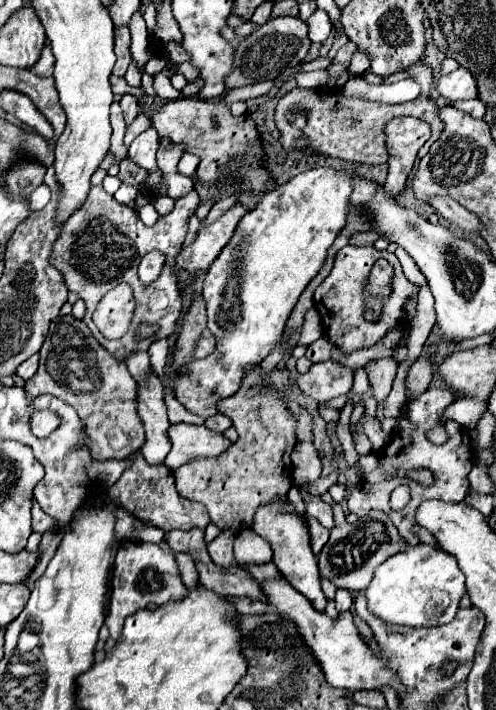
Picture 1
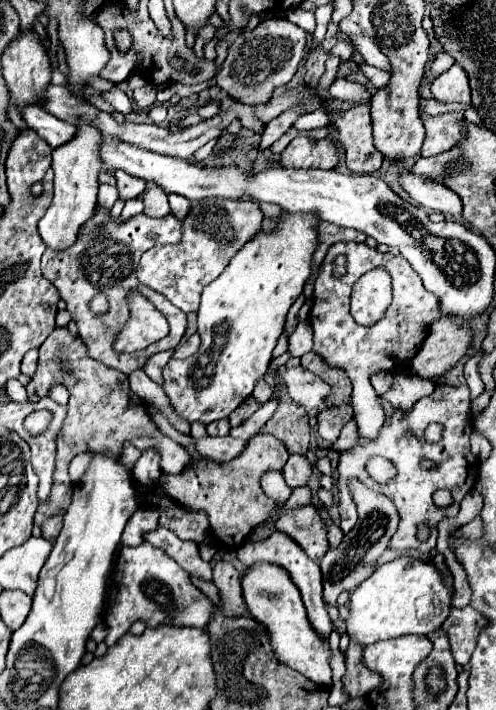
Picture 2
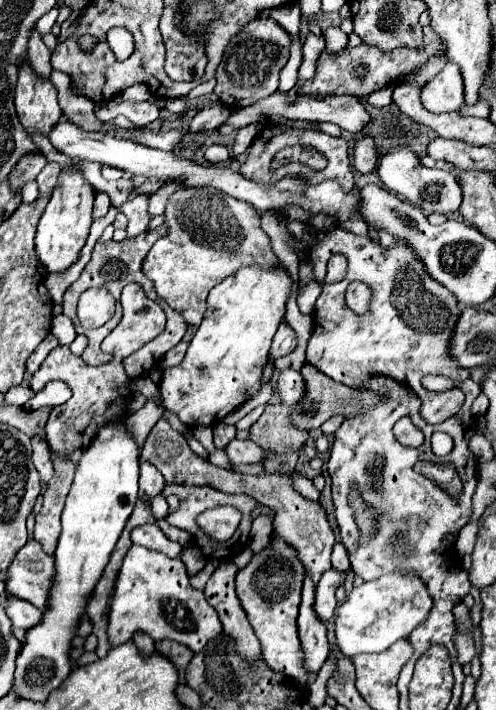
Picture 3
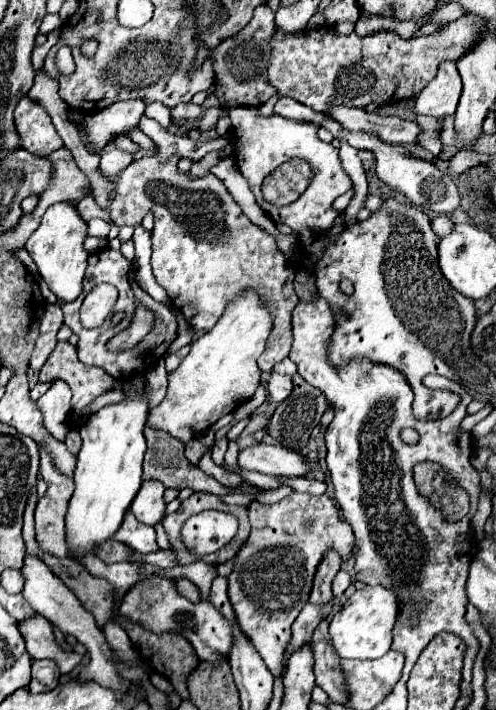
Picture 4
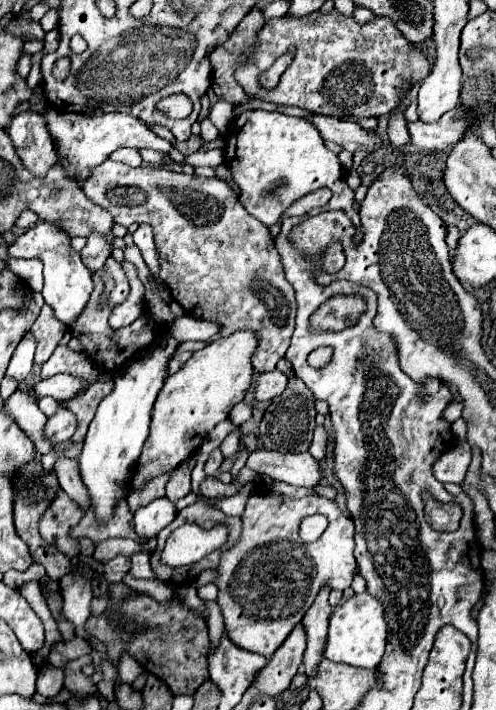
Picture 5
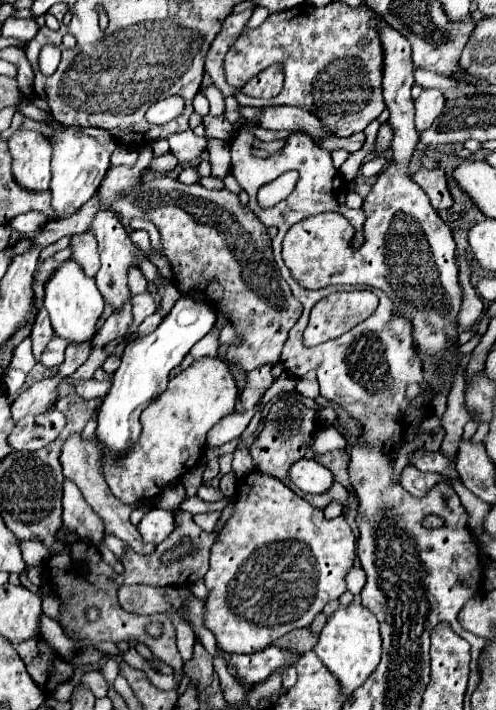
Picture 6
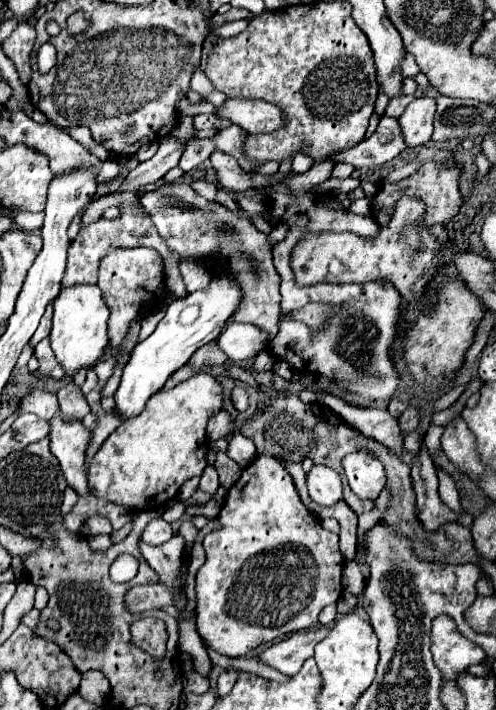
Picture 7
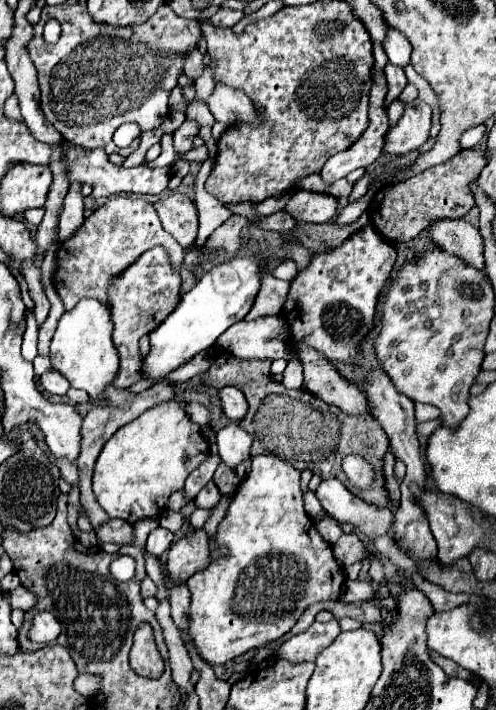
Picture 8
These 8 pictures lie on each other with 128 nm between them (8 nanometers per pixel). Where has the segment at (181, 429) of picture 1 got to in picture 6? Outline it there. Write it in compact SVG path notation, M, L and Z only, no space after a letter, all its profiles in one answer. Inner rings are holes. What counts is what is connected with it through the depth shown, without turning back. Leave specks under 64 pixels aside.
M238 446L238 448L234 450L232 468L234 468L234 474L236 474L238 478L242 478L242 476L246 476L246 474L250 474L250 472L254 470L252 458L250 458L250 454L248 454L248 450L246 450L244 446ZM298 460L294 468L290 468L290 480L308 494L324 494L334 484L334 474L320 466L316 460Z

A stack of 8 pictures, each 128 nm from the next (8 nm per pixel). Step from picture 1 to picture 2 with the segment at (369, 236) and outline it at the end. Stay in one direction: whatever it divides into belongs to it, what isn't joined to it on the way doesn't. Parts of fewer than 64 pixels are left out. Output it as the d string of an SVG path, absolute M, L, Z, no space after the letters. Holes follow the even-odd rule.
M320 222L320 224L318 224L318 248L316 248L316 251L313 255L312 275L310 276L310 280L312 280L312 276L314 276L314 272L317 267L323 262L328 248L330 248L330 244L334 244L334 242L338 242L338 240L352 240L352 242L364 242L364 240L366 240L366 236L364 236L362 232L354 232L354 230L348 230L348 228L338 228L338 226L332 226L332 224L324 224L324 222Z

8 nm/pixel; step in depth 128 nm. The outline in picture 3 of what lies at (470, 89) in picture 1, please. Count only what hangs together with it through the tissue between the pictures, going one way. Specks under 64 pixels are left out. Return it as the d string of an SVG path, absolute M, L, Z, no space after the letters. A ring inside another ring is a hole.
M448 62L424 88L422 88L422 106L432 114L454 112L462 106L464 82L454 62Z

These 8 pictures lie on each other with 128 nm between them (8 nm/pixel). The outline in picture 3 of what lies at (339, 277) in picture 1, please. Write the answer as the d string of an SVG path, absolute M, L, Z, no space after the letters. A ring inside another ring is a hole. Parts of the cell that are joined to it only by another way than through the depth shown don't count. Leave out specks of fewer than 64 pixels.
M344 228L330 230L316 246L312 246L308 258L312 262L314 278L324 282L326 264L330 256L342 254L348 260L346 278L334 284L324 284L320 298L316 300L314 332L308 342L306 360L332 380L356 388L372 376L390 376L406 384L422 400L420 416L428 424L440 424L460 410L460 390L428 392L422 388L422 376L440 374L452 380L470 378L470 370L462 368L450 358L450 340L462 314L458 300L442 284L438 284L428 272L424 262L412 252L412 248L398 240L394 248L382 248L368 236L346 232ZM352 280L360 282L386 282L386 296L372 296L366 314L354 314L346 302L344 292Z

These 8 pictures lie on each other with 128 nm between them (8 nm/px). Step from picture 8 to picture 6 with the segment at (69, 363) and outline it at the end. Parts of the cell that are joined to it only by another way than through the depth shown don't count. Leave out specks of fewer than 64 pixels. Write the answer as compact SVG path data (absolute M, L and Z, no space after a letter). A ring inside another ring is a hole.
M68 260L58 270L58 276L52 276L50 284L46 284L44 308L50 314L52 328L58 338L64 338L68 344L82 344L96 336L96 322L104 312L104 298L98 292L94 278L88 278L78 264Z

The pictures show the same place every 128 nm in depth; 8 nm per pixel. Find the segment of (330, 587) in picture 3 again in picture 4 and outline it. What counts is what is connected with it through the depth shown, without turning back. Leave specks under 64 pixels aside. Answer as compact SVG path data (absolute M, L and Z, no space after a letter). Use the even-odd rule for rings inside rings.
M306 604L304 610L300 612L300 616L294 620L292 624L292 640L290 644L286 646L286 656L284 656L284 662L288 662L290 654L296 652L298 648L302 648L304 644L310 644L310 636L314 632L314 628L318 626L318 622L330 614L332 610L332 604L326 604L326 608L314 608L314 604Z

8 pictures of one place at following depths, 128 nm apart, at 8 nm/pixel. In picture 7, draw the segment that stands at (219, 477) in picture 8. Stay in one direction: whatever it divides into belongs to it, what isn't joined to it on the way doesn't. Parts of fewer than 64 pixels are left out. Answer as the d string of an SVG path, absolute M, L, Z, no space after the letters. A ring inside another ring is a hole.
M220 452L220 454L216 456L214 468L216 468L218 476L220 476L220 486L226 488L226 490L228 490L232 484L236 484L236 480L238 480L240 474L242 474L242 468L240 468L234 460L230 460L224 452Z

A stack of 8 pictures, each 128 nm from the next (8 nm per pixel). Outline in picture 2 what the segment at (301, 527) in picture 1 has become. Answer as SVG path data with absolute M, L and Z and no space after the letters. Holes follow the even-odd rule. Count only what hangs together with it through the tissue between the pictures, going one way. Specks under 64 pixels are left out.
M272 532L266 540L260 542L260 546L242 546L242 548L238 548L236 554L238 554L238 560L244 566L252 566L256 562L272 562L272 564L284 566L290 572L294 584L298 586L298 590L302 594L302 600L304 600L304 606L306 606L306 614L308 614L310 626L314 628L314 632L322 640L328 640L328 636L332 632L332 622L330 622L328 610L326 610L324 600L322 600L322 574L320 574L318 562L310 560L306 556L306 552L302 552L302 548L298 548L298 544L294 544L294 540L286 538L286 534L282 534L282 532Z

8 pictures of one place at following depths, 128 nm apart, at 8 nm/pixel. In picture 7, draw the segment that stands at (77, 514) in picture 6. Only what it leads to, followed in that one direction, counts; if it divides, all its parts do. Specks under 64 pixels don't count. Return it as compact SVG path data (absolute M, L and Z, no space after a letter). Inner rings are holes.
M68 486L63 496L62 516L66 516L72 510L72 506L76 504L76 500L78 500L78 494L72 490L72 487ZM92 516L86 520L86 526L90 530L90 534L112 534L112 524L108 518L102 518L102 516Z

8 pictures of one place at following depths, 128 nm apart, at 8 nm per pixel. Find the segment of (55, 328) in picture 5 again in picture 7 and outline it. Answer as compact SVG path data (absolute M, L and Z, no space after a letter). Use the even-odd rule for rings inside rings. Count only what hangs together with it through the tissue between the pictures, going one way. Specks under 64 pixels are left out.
M52 304L46 306L46 312L44 312L44 316L42 316L42 320L40 320L40 326L38 326L38 330L34 332L34 336L30 338L30 346L36 346L42 338L46 338L46 336L50 334L50 320L52 320Z

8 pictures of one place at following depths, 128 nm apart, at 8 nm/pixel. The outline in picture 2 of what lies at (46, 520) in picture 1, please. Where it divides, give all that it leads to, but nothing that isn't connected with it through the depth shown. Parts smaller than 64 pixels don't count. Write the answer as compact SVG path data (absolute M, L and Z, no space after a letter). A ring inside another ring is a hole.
M56 328L46 342L40 346L40 362L38 370L28 382L28 398L32 402L44 398L54 384L64 384L70 390L70 402L68 402L68 416L60 428L56 446L56 474L54 474L54 486L50 492L50 500L44 504L40 502L38 512L34 516L34 522L40 526L48 516L58 514L60 508L68 508L70 494L73 490L73 482L68 473L70 460L82 452L98 454L120 454L124 442L132 442L136 448L156 448L162 450L162 462L160 470L162 474L180 474L192 468L192 458L186 452L184 446L170 440L166 434L160 432L160 428L152 422L148 416L144 404L132 396L126 374L106 368L104 364L98 364L96 360L90 360L86 356L86 346L82 340L72 338L68 328Z

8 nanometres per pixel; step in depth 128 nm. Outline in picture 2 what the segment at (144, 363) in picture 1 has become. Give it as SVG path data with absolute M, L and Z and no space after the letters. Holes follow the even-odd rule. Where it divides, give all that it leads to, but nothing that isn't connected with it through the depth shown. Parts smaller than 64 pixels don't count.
M138 370L138 372L132 372L130 374L130 388L132 392L136 392L144 402L148 404L154 404L160 414L164 418L168 418L168 422L182 434L190 434L190 424L186 420L182 420L180 416L176 416L176 412L170 408L170 400L166 400L164 392L162 392L162 386L154 384L144 370Z

